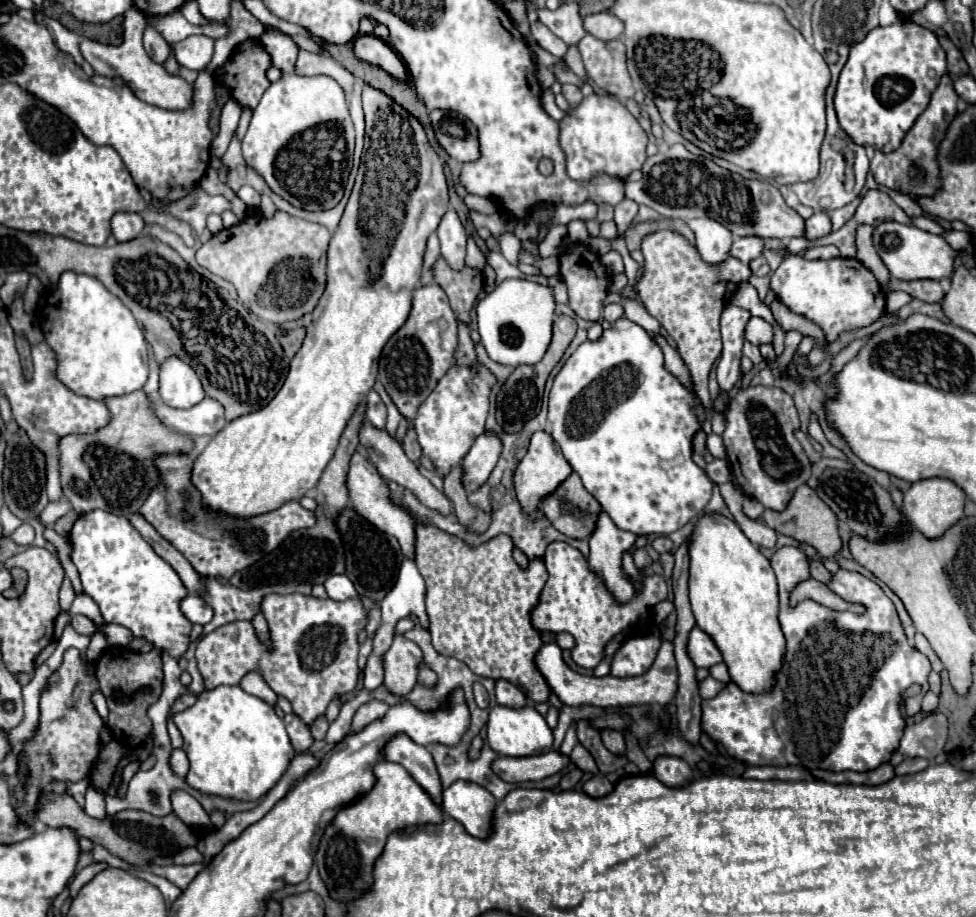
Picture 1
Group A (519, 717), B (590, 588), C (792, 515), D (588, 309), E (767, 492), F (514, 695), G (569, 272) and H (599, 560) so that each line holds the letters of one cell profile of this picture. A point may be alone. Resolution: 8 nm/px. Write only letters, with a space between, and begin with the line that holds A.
A
B
C
D G
E
F
H

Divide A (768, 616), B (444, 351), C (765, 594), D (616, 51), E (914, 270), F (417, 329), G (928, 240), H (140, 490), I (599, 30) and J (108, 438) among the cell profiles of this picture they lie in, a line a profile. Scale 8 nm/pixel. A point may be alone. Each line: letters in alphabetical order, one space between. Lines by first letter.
A C
B F
D
E G
H J
I

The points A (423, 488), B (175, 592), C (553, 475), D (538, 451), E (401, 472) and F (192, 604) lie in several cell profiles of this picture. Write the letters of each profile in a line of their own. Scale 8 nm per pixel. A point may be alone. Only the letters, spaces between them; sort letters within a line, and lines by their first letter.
A E
B
C D
F

